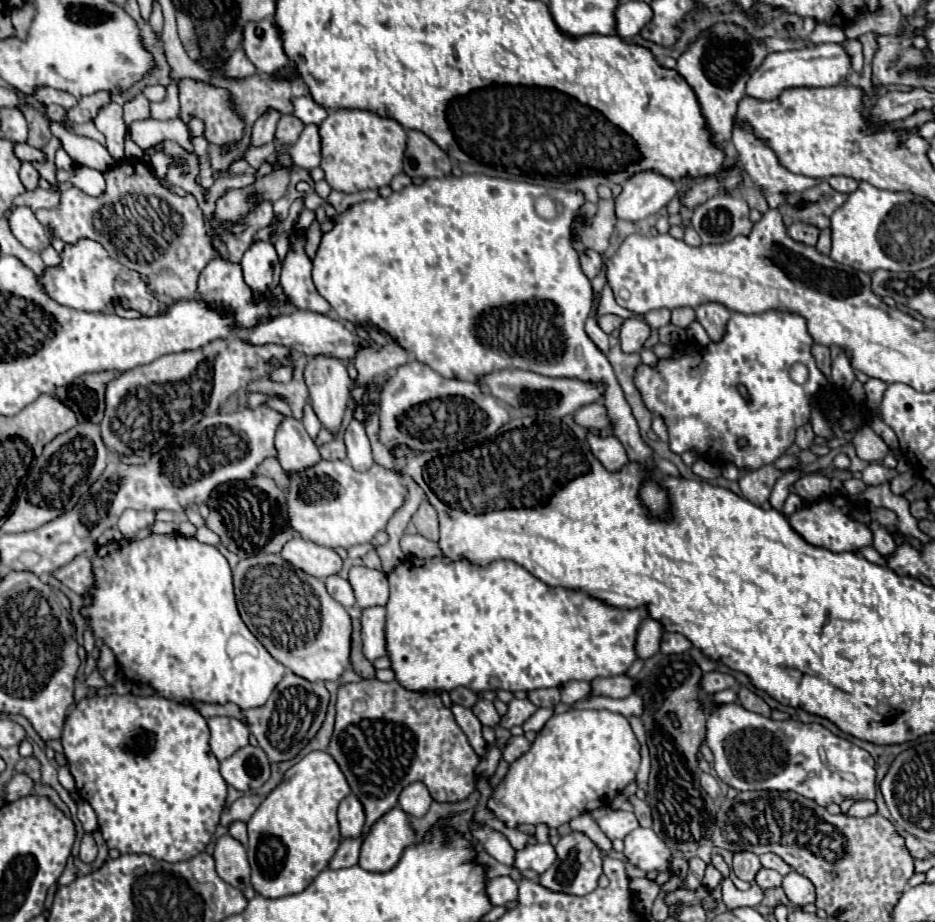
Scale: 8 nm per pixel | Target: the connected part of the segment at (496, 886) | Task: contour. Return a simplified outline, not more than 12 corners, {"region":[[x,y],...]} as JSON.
{"region":[[510,876],[488,882],[488,898],[504,906],[518,898],[518,882]]}

